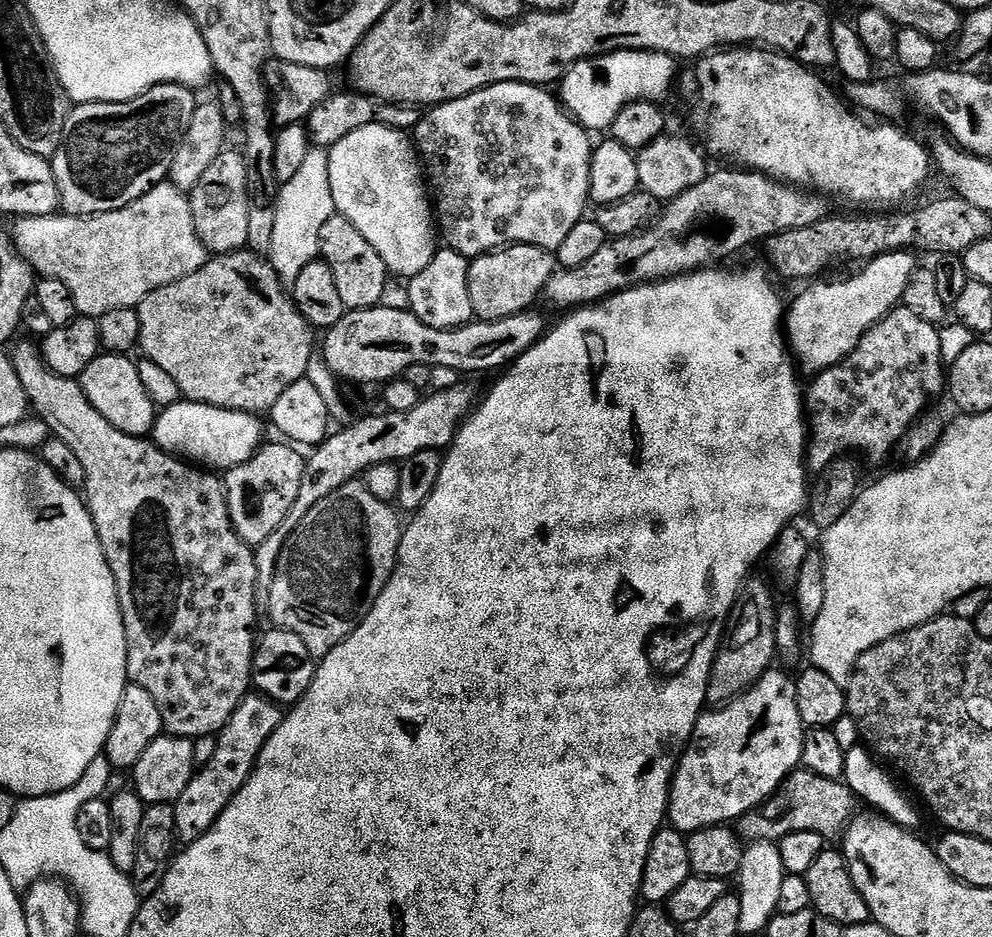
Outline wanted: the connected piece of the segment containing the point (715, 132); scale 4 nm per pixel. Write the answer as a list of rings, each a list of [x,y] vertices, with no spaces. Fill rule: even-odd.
[[[729,46],[697,59],[694,67],[696,89],[692,92],[692,128],[708,143],[709,157],[721,156],[732,163],[729,165],[760,172],[825,198],[836,195],[848,204],[857,204],[860,210],[895,209],[928,180],[930,152],[925,145],[923,148],[892,122],[871,124],[863,120],[868,118],[849,107],[842,96],[840,101],[839,94],[820,77],[823,75],[799,64],[791,56],[759,46]]]

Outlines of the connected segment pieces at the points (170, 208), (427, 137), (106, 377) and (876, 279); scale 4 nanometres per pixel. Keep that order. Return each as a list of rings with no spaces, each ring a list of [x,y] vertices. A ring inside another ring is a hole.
[[[171,182],[155,184],[146,194],[142,194],[142,198],[138,198],[134,202],[130,202],[118,210],[110,210],[109,212],[94,214],[93,216],[69,216],[67,214],[21,216],[15,221],[15,224],[16,228],[13,227],[11,229],[12,241],[15,242],[22,259],[32,267],[33,272],[39,274],[41,277],[49,276],[58,282],[62,282],[62,286],[66,286],[66,290],[70,290],[70,294],[74,298],[74,306],[80,316],[99,318],[106,314],[110,314],[110,310],[136,308],[144,301],[146,294],[150,294],[154,290],[158,290],[162,286],[166,286],[178,278],[186,278],[186,274],[194,274],[194,270],[201,268],[201,266],[210,259],[208,249],[204,247],[204,243],[198,238],[198,234],[194,230],[194,214],[190,210],[188,196],[178,191]]]
[[[506,82],[492,84],[488,88],[478,90],[469,96],[451,100],[445,104],[429,107],[421,115],[419,124],[414,129],[414,143],[426,173],[426,184],[430,189],[430,199],[434,205],[434,220],[438,225],[438,236],[447,247],[453,248],[458,254],[475,258],[485,256],[510,244],[533,244],[555,253],[566,242],[566,234],[574,230],[574,226],[585,219],[587,208],[590,208],[590,162],[592,161],[593,137],[587,128],[581,126],[564,111],[564,105],[555,95],[552,96],[547,87],[535,84],[519,84]]]
[[[101,354],[94,362],[90,362],[90,366],[86,366],[78,379],[90,406],[94,406],[94,410],[98,410],[98,414],[102,414],[110,426],[141,438],[151,433],[156,424],[158,409],[150,394],[146,394],[146,386],[142,386],[138,379],[136,360],[131,355]]]
[[[911,251],[891,252],[885,256],[875,256],[857,270],[853,276],[844,276],[841,280],[817,279],[809,283],[796,297],[792,304],[786,308],[786,343],[798,365],[799,371],[815,378],[828,368],[841,364],[860,339],[867,334],[873,326],[904,299],[904,291],[918,267],[917,257]]]

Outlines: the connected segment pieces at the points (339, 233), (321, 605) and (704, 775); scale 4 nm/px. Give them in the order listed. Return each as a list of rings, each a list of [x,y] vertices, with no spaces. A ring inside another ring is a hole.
[[[339,214],[330,218],[326,226],[322,226],[320,235],[320,256],[328,263],[330,270],[334,270],[334,283],[338,285],[338,291],[345,309],[374,308],[381,303],[384,291],[388,288],[390,273],[386,262],[378,258],[378,250],[354,230],[354,226],[346,217]]]
[[[352,480],[322,498],[288,535],[278,558],[272,584],[266,590],[271,623],[290,634],[298,634],[314,658],[330,654],[370,614],[374,602],[378,602],[378,594],[390,582],[396,568],[396,553],[400,551],[402,520],[400,524],[399,518],[389,501],[374,498],[360,480]]]
[[[776,671],[765,672],[757,684],[727,704],[701,712],[696,719],[692,736],[680,755],[676,773],[672,775],[672,789],[668,791],[666,820],[676,831],[691,834],[719,824],[731,825],[758,805],[765,804],[783,780],[801,767],[802,738],[806,729],[798,714],[796,685],[791,675],[788,677],[786,673]]]

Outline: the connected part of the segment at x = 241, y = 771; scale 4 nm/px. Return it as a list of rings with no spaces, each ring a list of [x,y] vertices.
[[[249,694],[244,701],[234,710],[230,722],[215,737],[217,745],[214,756],[193,775],[192,781],[182,790],[174,805],[174,826],[176,838],[181,845],[187,846],[198,842],[202,834],[218,822],[222,810],[230,806],[234,794],[242,790],[242,786],[250,778],[250,774],[256,769],[258,754],[262,754],[262,746],[278,730],[282,719],[281,705],[272,703],[267,696]]]

